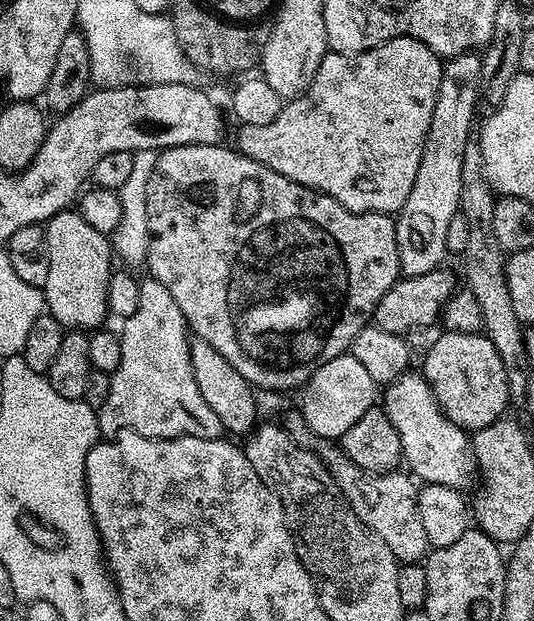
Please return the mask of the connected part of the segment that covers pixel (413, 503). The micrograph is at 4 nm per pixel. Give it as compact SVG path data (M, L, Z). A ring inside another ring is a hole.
M301 410L288 412L280 419L280 423L286 428L287 435L291 435L299 445L311 451L321 461L356 517L360 517L360 521L364 521L364 525L368 525L368 529L372 529L372 533L376 533L376 537L380 537L380 541L384 541L384 545L392 549L399 564L425 560L430 542L428 537L424 537L424 525L420 525L418 487L409 474L401 475L401 470L398 469L383 472L360 469L360 465L349 459L335 440L314 435L305 424Z

